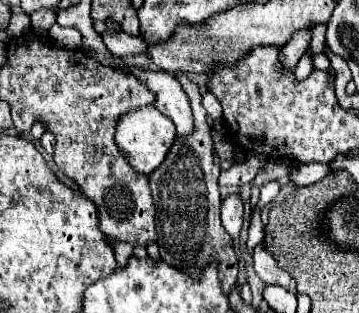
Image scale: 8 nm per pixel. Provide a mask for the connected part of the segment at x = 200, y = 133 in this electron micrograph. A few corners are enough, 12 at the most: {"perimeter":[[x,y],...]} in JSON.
{"perimeter":[[184,72],[194,132],[148,176],[160,260],[198,278],[214,258],[236,286],[220,224],[220,160]]}

